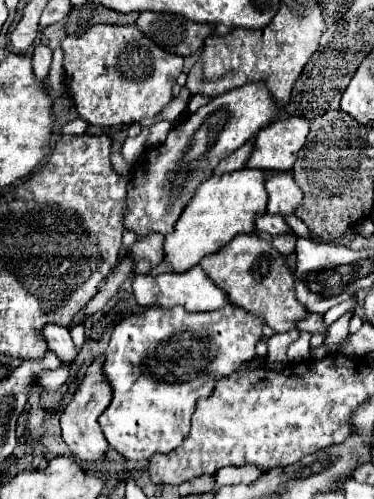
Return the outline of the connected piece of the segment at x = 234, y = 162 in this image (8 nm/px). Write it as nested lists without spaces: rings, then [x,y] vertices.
[[[251,138],[245,146],[241,146],[237,152],[233,152],[233,154],[229,154],[225,160],[221,160],[221,164],[215,168],[213,176],[221,176],[221,174],[229,174],[229,172],[233,172],[233,170],[241,170],[241,168],[245,166],[247,158],[249,158],[251,148],[253,148],[253,138]]]

